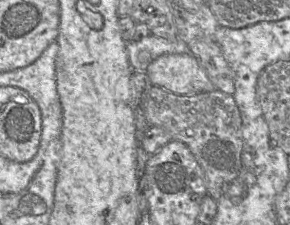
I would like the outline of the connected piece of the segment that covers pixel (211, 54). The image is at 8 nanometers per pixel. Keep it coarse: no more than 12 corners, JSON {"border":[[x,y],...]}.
{"border":[[214,39],[189,50],[215,88],[235,92],[232,71]]}

